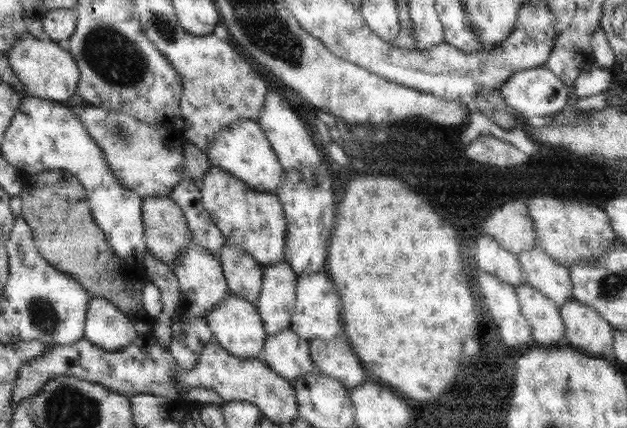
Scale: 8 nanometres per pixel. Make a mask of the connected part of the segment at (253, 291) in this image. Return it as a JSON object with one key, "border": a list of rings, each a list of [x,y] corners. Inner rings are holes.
{"border":[[[224,244],[218,258],[231,294],[255,304],[262,289],[263,266],[238,246]]]}

